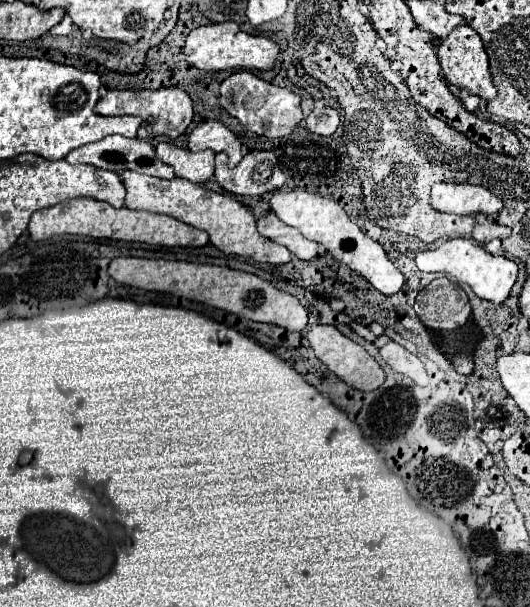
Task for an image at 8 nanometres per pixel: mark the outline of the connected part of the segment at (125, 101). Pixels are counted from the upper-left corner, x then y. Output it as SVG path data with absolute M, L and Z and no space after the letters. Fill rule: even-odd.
M161 87L161 89L141 89L141 91L119 91L119 89L105 89L97 103L99 115L139 115L143 125L149 125L153 135L169 135L179 137L193 119L193 103L191 97L181 87Z

